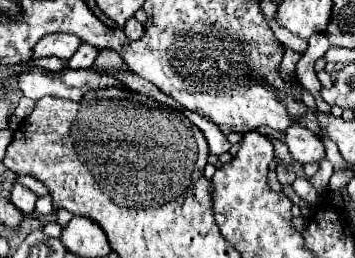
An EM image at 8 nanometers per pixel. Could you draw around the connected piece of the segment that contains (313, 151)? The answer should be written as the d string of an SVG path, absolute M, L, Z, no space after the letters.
M293 123L291 127L287 127L285 135L287 135L285 143L287 143L291 155L301 165L325 159L325 145L323 145L323 141L313 131L303 127L301 123Z

